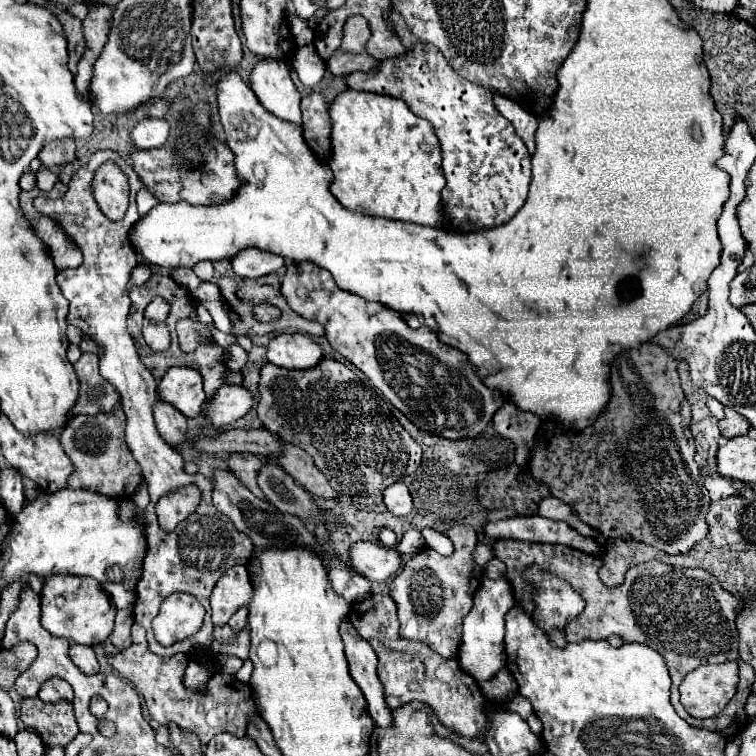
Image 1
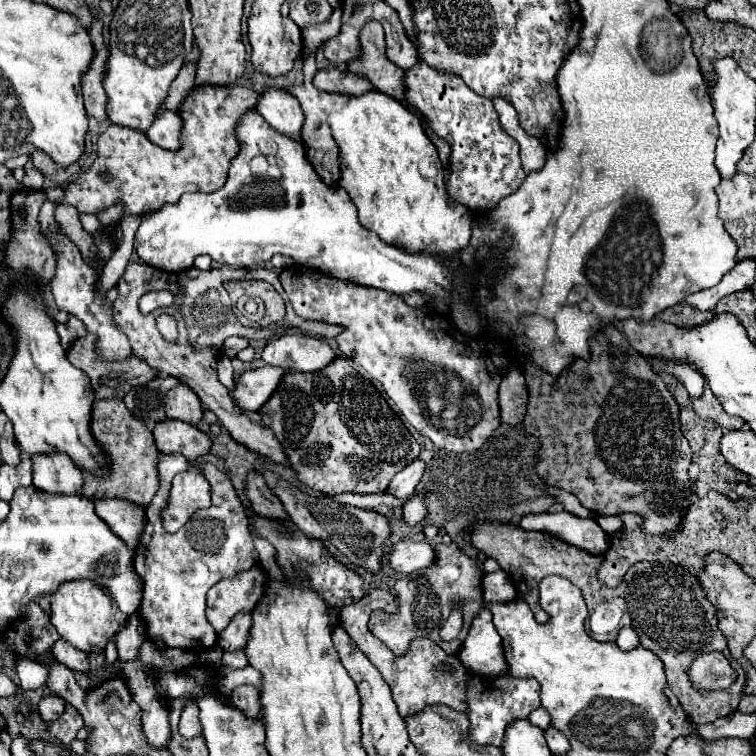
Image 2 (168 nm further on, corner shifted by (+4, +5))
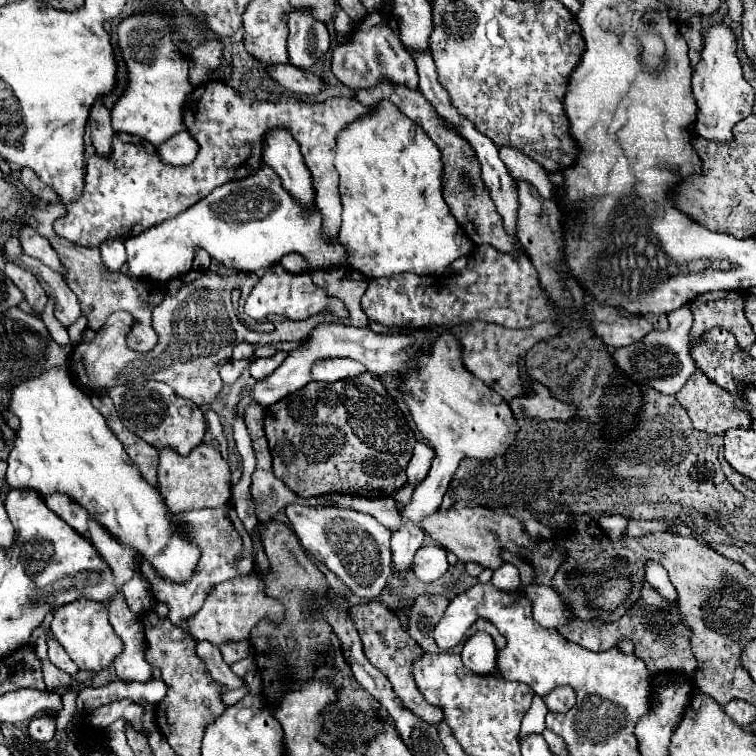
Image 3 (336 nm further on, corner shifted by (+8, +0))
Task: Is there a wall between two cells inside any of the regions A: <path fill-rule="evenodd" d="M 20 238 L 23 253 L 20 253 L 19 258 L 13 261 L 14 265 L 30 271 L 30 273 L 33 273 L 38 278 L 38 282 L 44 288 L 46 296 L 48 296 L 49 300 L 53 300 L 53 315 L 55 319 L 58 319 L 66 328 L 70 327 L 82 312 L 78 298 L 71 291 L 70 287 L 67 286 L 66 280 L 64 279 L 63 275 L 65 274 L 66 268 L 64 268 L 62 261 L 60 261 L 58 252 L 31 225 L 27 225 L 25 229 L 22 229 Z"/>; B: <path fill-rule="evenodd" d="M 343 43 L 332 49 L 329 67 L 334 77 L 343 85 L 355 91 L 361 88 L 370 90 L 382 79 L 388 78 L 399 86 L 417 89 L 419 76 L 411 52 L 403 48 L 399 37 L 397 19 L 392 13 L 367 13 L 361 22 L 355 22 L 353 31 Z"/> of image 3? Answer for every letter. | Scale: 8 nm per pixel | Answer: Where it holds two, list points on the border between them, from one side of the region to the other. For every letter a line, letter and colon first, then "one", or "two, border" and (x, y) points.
A: two, border (23, 252), (38, 259), (62, 275)
B: one

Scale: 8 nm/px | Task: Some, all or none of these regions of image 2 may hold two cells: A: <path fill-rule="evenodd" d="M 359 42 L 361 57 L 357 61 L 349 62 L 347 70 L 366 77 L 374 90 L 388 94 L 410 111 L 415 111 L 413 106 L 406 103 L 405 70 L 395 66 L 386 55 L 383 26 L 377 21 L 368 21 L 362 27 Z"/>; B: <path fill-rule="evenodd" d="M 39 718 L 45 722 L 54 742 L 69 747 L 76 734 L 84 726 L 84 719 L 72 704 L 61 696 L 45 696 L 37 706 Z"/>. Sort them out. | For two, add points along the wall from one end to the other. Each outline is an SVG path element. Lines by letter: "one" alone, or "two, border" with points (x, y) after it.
A: one
B: two, border (65, 703), (62, 713), (47, 725)

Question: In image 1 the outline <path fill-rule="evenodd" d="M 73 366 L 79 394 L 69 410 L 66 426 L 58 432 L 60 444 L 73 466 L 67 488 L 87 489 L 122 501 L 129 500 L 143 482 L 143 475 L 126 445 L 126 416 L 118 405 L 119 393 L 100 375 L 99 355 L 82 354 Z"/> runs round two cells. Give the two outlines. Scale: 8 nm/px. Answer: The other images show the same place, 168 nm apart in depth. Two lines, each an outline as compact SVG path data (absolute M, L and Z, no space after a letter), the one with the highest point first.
M82 354L73 366L79 382L79 394L68 417L110 412L119 404L119 393L100 375L99 355Z
M119 405L106 413L68 417L66 426L58 432L60 444L73 466L67 488L87 489L122 501L129 500L143 482L143 475L141 467L126 445L125 428L126 416Z

